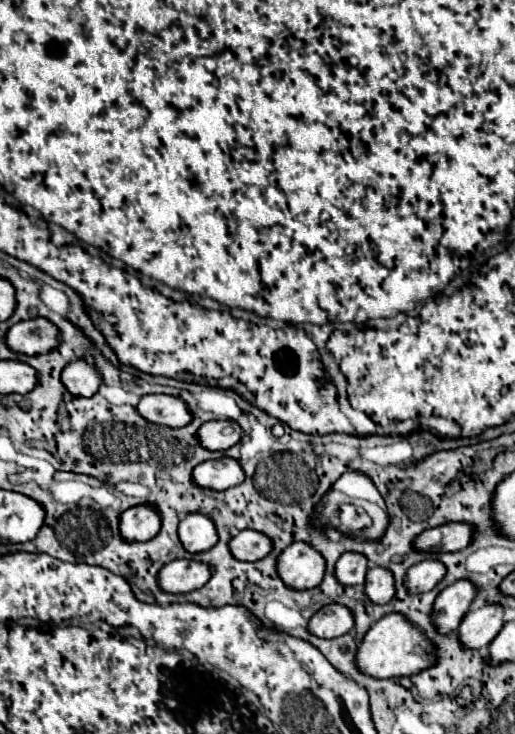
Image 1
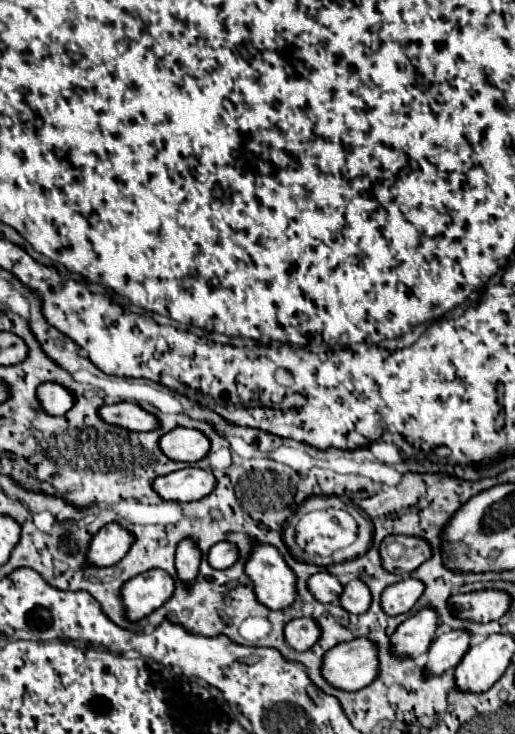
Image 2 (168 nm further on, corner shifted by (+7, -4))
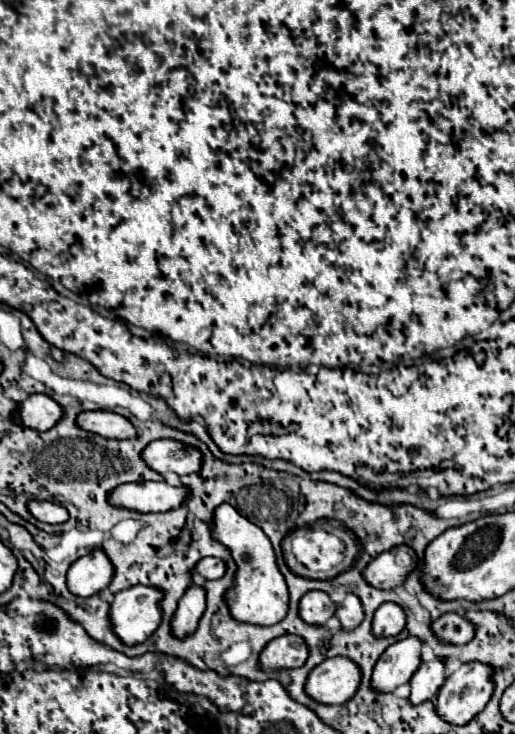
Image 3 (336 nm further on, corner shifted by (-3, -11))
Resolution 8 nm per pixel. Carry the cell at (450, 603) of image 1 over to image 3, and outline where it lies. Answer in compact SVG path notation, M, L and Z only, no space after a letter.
M404 639L390 645L374 665L370 687L378 693L390 693L406 683L420 665L420 641Z

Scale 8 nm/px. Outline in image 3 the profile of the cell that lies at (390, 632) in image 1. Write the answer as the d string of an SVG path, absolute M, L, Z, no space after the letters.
M324 659L306 679L304 691L318 703L338 705L354 695L360 683L360 671L350 659Z

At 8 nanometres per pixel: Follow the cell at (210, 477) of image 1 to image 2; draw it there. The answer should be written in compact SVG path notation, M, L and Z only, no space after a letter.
M184 468L156 478L152 486L164 500L184 504L206 498L216 488L216 476L210 470Z

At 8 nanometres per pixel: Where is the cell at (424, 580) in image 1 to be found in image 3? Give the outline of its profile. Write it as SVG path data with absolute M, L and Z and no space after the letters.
M394 603L380 605L372 617L374 637L396 637L404 625L406 615L402 615L402 607L394 607Z

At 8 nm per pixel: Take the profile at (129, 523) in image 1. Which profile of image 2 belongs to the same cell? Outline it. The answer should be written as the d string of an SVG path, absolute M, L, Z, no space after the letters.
M110 522L100 532L92 538L92 548L88 552L88 562L90 564L100 564L102 566L112 566L120 562L128 550L134 544L134 534L126 528L122 528L118 522Z

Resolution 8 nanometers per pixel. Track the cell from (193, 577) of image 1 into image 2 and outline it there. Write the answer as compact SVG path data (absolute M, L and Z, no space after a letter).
M148 570L124 584L122 600L130 620L140 620L160 608L174 594L174 578L160 570Z

